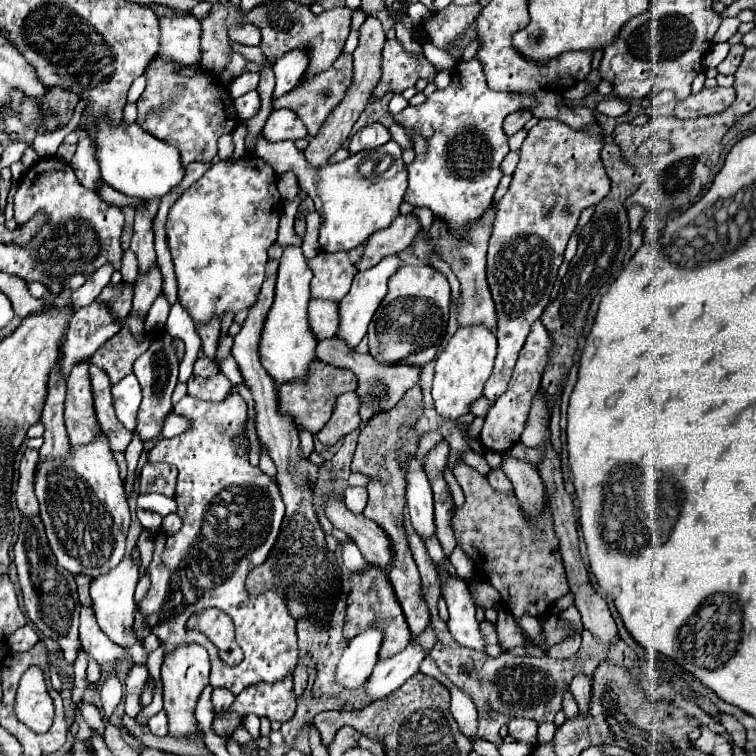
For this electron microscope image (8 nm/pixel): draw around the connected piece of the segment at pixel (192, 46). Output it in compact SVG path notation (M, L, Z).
M190 12L180 16L158 16L162 42L158 54L166 60L174 60L180 64L200 62L200 20L196 20Z

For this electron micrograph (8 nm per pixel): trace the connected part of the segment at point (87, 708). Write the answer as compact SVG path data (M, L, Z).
M82 702L82 704L78 706L78 712L80 712L80 714L82 714L82 718L86 720L86 724L88 724L90 728L98 730L98 732L100 732L100 736L104 738L104 722L102 722L102 718L100 718L98 708L96 708L96 706L92 706L92 704Z

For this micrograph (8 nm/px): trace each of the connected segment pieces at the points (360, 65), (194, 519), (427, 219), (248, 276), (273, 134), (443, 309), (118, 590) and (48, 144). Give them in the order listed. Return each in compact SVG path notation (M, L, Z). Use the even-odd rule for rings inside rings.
M368 16L366 22L360 26L360 42L354 50L354 80L352 80L352 86L348 90L348 96L344 96L344 100L340 102L340 108L336 108L336 112L332 112L332 116L328 116L328 124L324 124L324 132L320 132L320 136L312 138L308 148L304 150L304 156L306 156L306 162L316 170L316 168L322 168L324 164L328 164L330 156L342 148L342 144L348 140L350 136L350 130L354 126L354 122L358 120L360 112L366 108L368 104L368 98L372 94L372 88L376 86L376 80L380 78L380 48L386 40L386 34L384 34L384 28L380 24L380 20L376 16Z
M236 392L218 404L184 396L174 406L174 414L188 418L190 428L174 438L158 440L154 448L148 452L148 460L146 460L148 464L172 464L178 468L178 490L174 500L178 502L178 516L182 518L184 526L174 536L158 534L154 538L154 558L148 566L152 584L144 600L138 604L144 610L152 632L166 644L166 652L176 644L186 644L186 642L202 644L208 650L210 662L212 662L212 686L228 688L234 694L240 694L244 688L260 682L266 682L266 684L280 682L290 672L294 672L298 662L296 620L290 618L284 604L284 596L278 590L264 592L260 596L250 596L244 588L246 572L266 560L268 552L272 550L272 544L276 542L276 534L280 532L282 518L284 518L284 502L276 480L260 472L258 466L252 466L248 460L248 452L240 454L240 448L236 448L238 446L236 438L240 436L246 424L246 412L248 412L246 400ZM212 606L226 612L236 626L236 642L244 652L244 660L236 666L228 666L226 662L222 662L216 646L212 642L206 642L208 638L202 632L192 632L186 628L186 620L194 612L202 608L212 608Z
M414 208L414 212L412 212L412 214L416 214L416 216L420 218L423 233L425 237L428 238L428 233L432 226L432 210L430 210L430 208Z
M258 156L212 164L210 170L174 202L166 222L166 242L178 280L178 300L196 326L204 326L214 318L224 318L226 312L238 314L240 310L252 308L264 282L264 266L268 262L266 250L276 242L280 212L282 198L276 188L276 172Z
M290 108L274 110L262 132L268 136L268 140L298 140L308 134L304 122Z
M404 266L388 282L388 294L382 300L372 324L368 326L370 354L380 364L408 364L422 368L436 358L446 334L450 310L450 286L444 274L432 266Z
M128 556L116 568L112 568L112 572L92 580L90 596L92 596L92 602L94 602L94 616L96 616L96 622L98 622L100 630L112 642L124 646L136 664L144 666L148 662L148 650L146 650L144 642L134 632L134 616L136 616L134 588L138 584L138 574L140 574L140 562L134 560L132 556Z
M82 100L78 102L72 120L70 120L64 128L51 133L37 134L35 136L32 147L40 159L56 155L57 149L65 137L78 127L81 112L85 105L86 102L82 102Z

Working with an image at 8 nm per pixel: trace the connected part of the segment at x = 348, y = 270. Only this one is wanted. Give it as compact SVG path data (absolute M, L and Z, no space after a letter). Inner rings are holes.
M358 246L350 252L324 252L320 250L314 258L308 260L308 268L312 270L312 298L334 300L340 302L352 284L358 268L356 264L364 256L364 246Z

